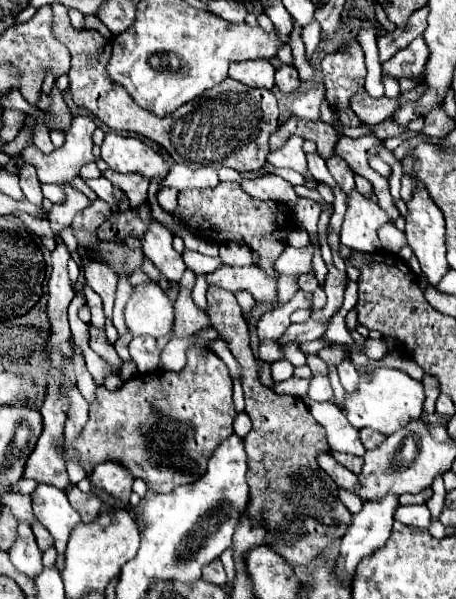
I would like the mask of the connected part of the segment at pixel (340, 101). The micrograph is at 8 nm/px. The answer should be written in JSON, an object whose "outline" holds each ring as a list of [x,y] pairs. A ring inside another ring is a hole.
{"outline":[[[350,39],[338,53],[330,53],[322,59],[322,75],[326,83],[326,99],[336,107],[340,123],[360,127],[362,121],[354,113],[346,113],[350,97],[358,91],[358,83],[364,85],[366,65],[364,51],[356,39]]]}

